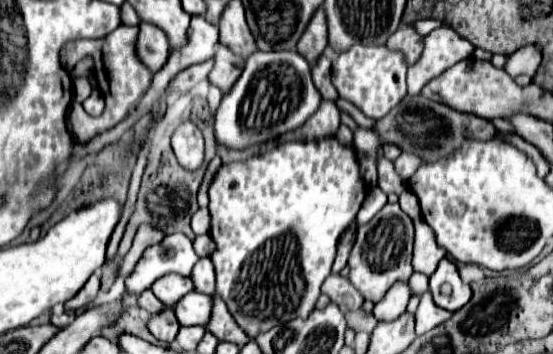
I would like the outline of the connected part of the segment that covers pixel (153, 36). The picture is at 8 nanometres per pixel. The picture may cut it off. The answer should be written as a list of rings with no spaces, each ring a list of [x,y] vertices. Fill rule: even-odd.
[[[140,23],[138,53],[142,55],[142,63],[146,63],[150,71],[160,71],[170,55],[170,43],[166,33],[152,23]]]

